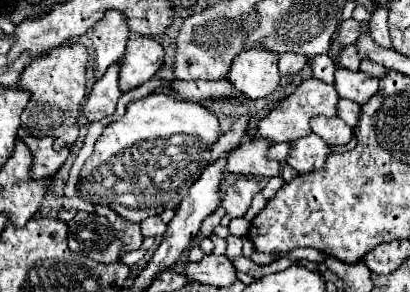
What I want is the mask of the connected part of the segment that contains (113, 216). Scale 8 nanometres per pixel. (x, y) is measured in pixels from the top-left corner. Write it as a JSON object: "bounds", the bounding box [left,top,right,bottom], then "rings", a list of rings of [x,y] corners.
{"bounds":[96,206,142,252],"rings":[[[96,206],[96,212],[98,212],[98,214],[104,214],[104,216],[110,220],[110,224],[114,226],[116,236],[118,236],[122,242],[126,242],[122,252],[128,252],[128,250],[136,250],[136,248],[140,248],[140,244],[142,244],[140,224],[132,224],[132,222],[128,222],[128,220],[126,220],[126,222],[120,220],[120,216],[118,216],[112,208],[106,208],[106,206]]]}

